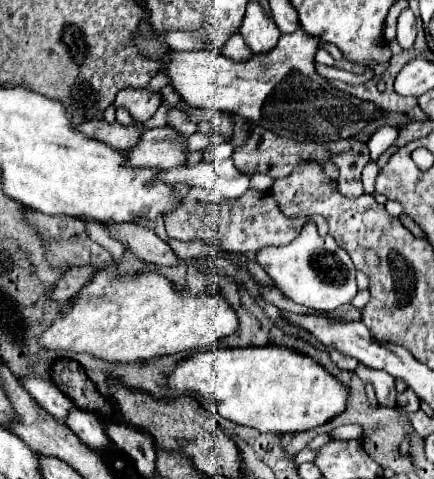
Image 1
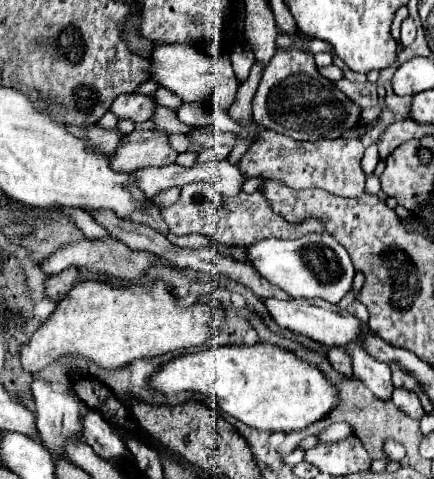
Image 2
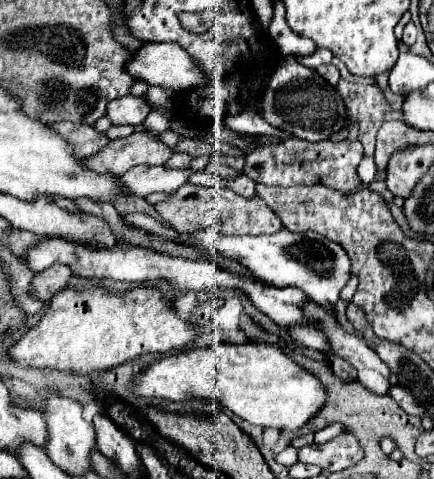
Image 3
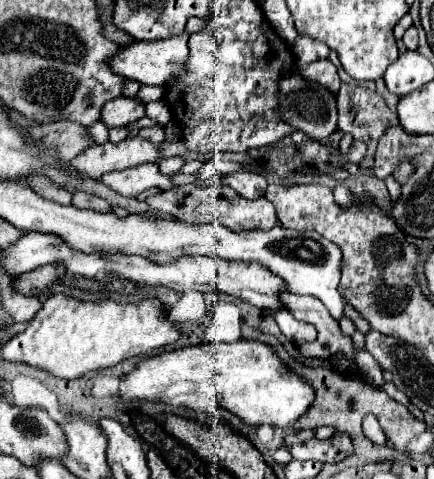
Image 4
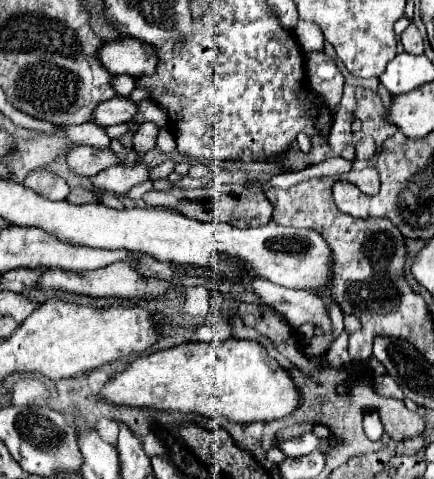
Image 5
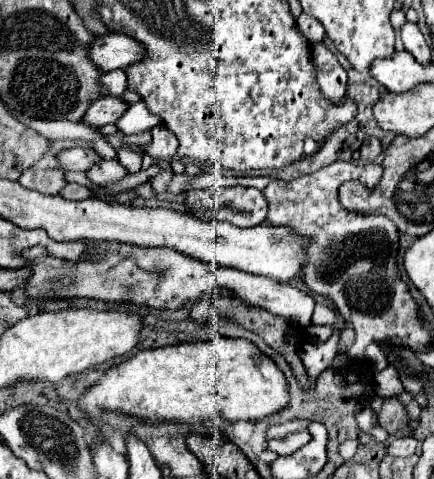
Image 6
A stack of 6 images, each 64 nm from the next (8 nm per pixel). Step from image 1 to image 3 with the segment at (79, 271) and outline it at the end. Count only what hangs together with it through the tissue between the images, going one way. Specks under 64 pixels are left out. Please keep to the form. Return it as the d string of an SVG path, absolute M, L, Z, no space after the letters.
M52 266L50 270L36 274L32 282L32 294L42 302L50 302L54 294L58 294L68 286L70 276L72 276L70 266Z

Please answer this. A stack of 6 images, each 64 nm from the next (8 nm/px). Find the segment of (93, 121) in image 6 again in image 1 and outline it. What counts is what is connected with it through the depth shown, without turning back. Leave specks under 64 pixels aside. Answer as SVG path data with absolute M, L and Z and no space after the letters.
M124 88L124 92L118 92L114 106L124 106L136 122L146 122L162 106L162 96L148 88Z

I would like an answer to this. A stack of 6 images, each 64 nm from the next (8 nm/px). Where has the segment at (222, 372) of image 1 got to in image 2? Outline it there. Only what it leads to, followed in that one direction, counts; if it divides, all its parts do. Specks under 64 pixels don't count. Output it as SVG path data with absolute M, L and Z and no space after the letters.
M260 342L254 346L218 346L218 348L208 348L202 352L174 358L154 374L154 378L150 380L150 386L168 396L184 390L212 396L226 414L234 416L236 420L260 432L304 430L316 420L322 420L324 416L328 416L328 412L332 412L332 408L336 406L336 388L328 384L326 376L322 376L318 368L312 368L312 364L308 364L306 360L300 360L290 350L284 350L280 346L266 344L266 342Z

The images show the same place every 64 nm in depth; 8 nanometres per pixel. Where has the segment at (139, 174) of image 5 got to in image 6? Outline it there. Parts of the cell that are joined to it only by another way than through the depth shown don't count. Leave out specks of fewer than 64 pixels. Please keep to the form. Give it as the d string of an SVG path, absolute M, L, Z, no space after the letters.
M104 160L102 164L96 164L92 170L88 170L86 176L96 186L110 186L128 176L128 170L118 160Z

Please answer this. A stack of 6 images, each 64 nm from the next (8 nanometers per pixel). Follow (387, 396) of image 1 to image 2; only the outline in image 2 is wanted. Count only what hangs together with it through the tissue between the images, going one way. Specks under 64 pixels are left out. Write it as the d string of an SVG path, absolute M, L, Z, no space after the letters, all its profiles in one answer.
M348 346L348 354L352 356L354 376L364 382L372 390L372 394L380 400L392 400L392 374L386 364L372 360L362 348Z

